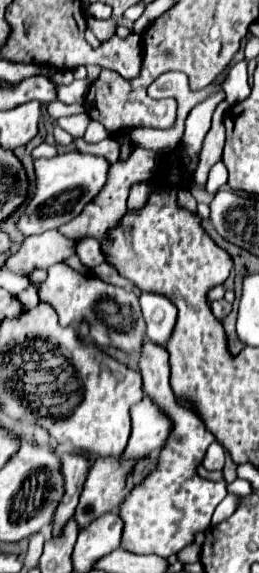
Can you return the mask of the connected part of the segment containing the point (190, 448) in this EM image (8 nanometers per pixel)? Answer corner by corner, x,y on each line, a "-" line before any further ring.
145,341
139,361
139,373
143,375
145,393
169,417
173,429
159,453
155,469
133,487
129,497
125,497
125,501
119,507
119,517
125,523
121,547
137,555
157,553
161,557
169,557
173,553
179,553
185,545
193,543
197,531
209,529
215,507
228,493
227,482
203,479
197,473
197,467
205,459
207,447
215,441
215,437
203,425
203,421
197,415
193,415
193,411
179,405
175,393
171,391
171,367
167,349

